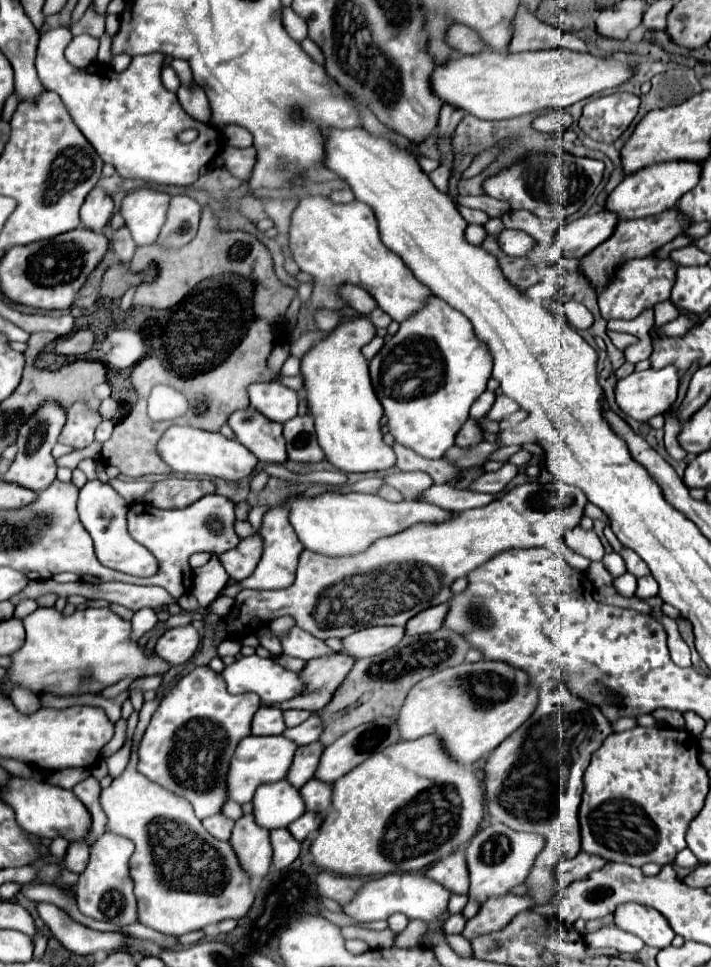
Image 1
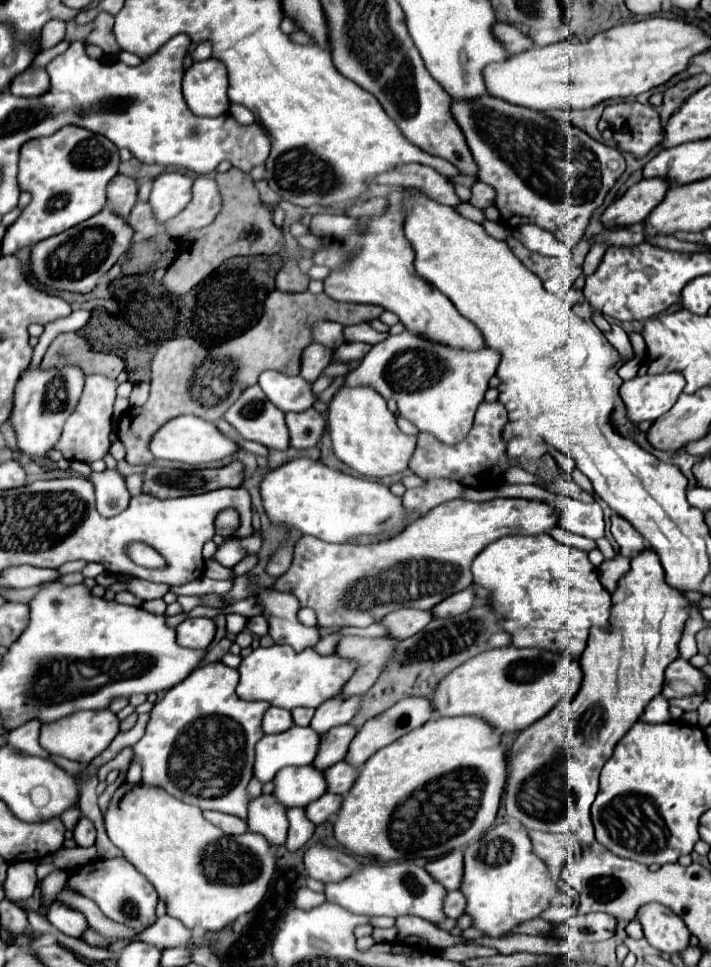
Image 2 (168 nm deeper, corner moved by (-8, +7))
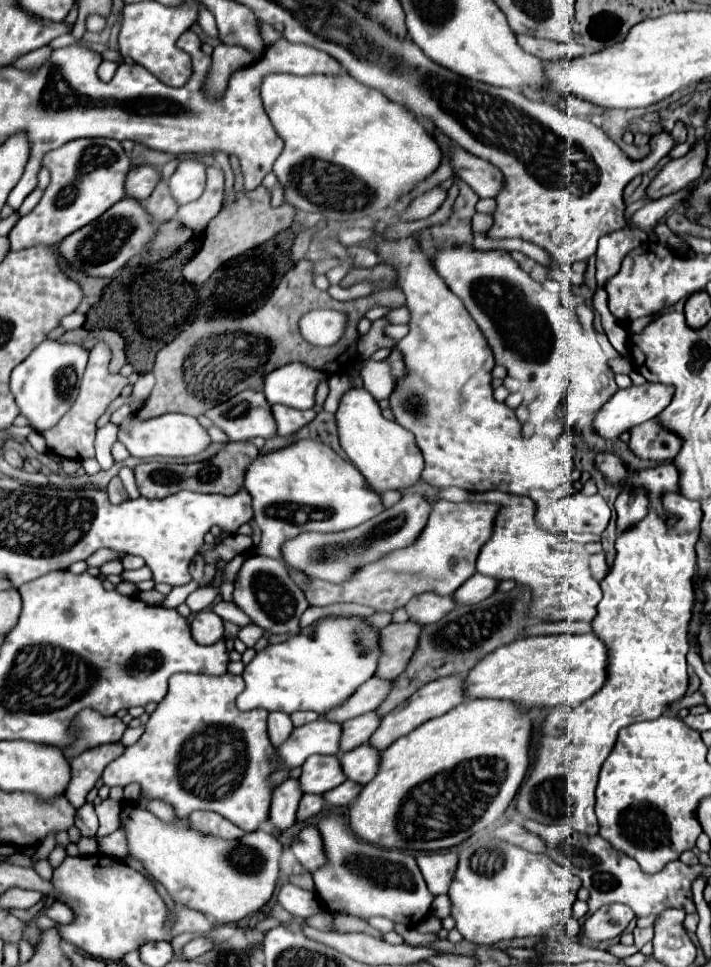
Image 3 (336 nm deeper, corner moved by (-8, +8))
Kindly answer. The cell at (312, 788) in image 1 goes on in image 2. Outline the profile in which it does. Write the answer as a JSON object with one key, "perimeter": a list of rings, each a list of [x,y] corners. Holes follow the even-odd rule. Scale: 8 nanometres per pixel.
{"perimeter":[[[338,762],[338,764],[330,766],[330,770],[326,770],[324,774],[326,774],[326,782],[328,782],[328,792],[346,794],[358,778],[358,768],[354,768],[348,762]]]}

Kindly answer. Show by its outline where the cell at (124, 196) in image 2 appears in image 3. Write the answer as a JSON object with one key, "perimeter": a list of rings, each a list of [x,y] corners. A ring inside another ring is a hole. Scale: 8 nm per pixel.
{"perimeter":[[[150,165],[132,167],[126,175],[126,181],[124,181],[126,197],[132,197],[136,201],[144,201],[146,197],[150,197],[152,189],[156,187],[158,181],[160,181],[160,173],[154,167],[150,167]]]}

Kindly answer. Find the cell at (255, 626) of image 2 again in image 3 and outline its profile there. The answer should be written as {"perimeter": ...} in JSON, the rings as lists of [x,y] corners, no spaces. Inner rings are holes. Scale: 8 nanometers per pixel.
{"perimeter":[[[220,601],[214,605],[212,609],[216,615],[220,615],[226,621],[236,623],[238,627],[246,627],[250,625],[250,617],[246,617],[246,613],[242,613],[242,609],[238,609],[238,605],[234,605],[232,601]]]}

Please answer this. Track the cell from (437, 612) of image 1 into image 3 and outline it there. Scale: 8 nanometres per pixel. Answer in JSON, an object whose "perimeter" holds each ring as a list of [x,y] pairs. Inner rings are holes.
{"perimeter":[[[476,573],[452,597],[458,605],[476,605],[484,601],[486,597],[490,597],[496,591],[496,585],[498,581],[494,581],[492,577]]]}

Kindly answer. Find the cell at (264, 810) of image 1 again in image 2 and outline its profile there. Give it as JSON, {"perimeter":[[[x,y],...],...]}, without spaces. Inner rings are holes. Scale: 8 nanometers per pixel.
{"perimeter":[[[306,764],[298,768],[290,766],[286,770],[280,770],[274,782],[276,782],[274,796],[286,808],[308,806],[326,792],[324,770],[318,770],[314,764]]]}

